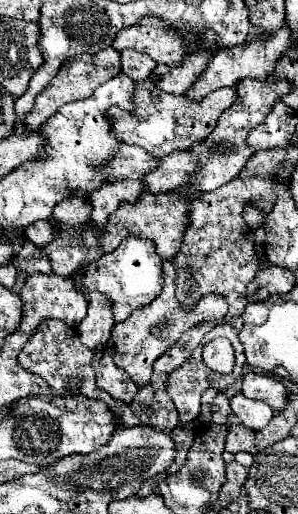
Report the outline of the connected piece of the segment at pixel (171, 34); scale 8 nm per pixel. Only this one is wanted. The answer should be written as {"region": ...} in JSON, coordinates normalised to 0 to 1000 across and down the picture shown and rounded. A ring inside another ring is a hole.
{"region":[[[480,33],[460,49],[406,56],[379,80],[379,91],[393,99],[446,95],[507,107],[507,115],[554,126],[601,126],[621,111],[607,68],[520,33]]]}

